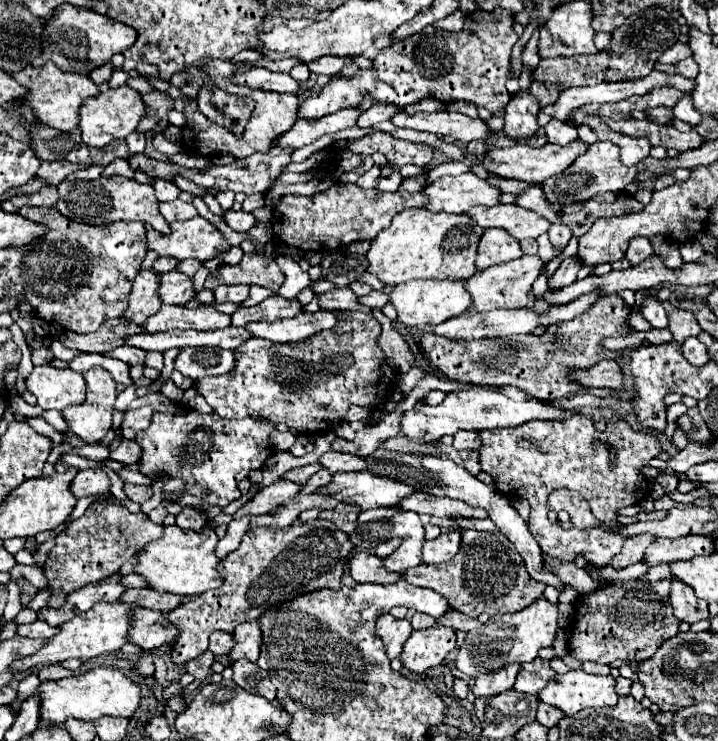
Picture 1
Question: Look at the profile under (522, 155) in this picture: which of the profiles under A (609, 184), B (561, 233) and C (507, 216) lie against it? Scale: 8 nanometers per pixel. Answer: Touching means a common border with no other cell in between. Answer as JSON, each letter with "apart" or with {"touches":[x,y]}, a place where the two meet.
{"A":{"touches":[568,165]},"B":"apart","C":"apart"}

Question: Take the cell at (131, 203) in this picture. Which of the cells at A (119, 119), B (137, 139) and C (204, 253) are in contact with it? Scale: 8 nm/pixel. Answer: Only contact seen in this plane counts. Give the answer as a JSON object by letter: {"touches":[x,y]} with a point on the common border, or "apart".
{"A":"apart","B":"apart","C":{"touches":[159,231]}}

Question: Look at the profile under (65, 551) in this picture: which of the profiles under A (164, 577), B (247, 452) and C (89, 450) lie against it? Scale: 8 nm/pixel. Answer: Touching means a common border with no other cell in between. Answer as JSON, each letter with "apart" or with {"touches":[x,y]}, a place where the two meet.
{"A":{"touches":[152,541]},"B":{"touches":[153,521]},"C":"apart"}

